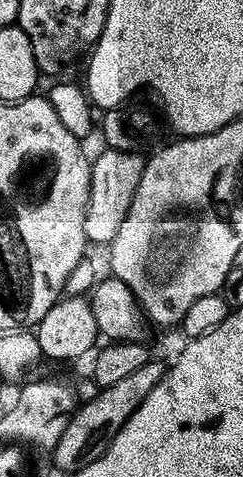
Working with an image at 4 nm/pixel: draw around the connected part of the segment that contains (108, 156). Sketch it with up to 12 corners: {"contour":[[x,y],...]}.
{"contour":[[101,149],[84,231],[111,244],[136,195],[145,159]]}

